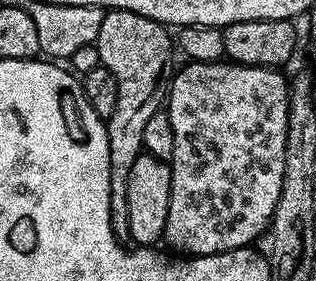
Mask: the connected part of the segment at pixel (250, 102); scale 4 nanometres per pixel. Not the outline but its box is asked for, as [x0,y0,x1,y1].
[163,59,290,257]

